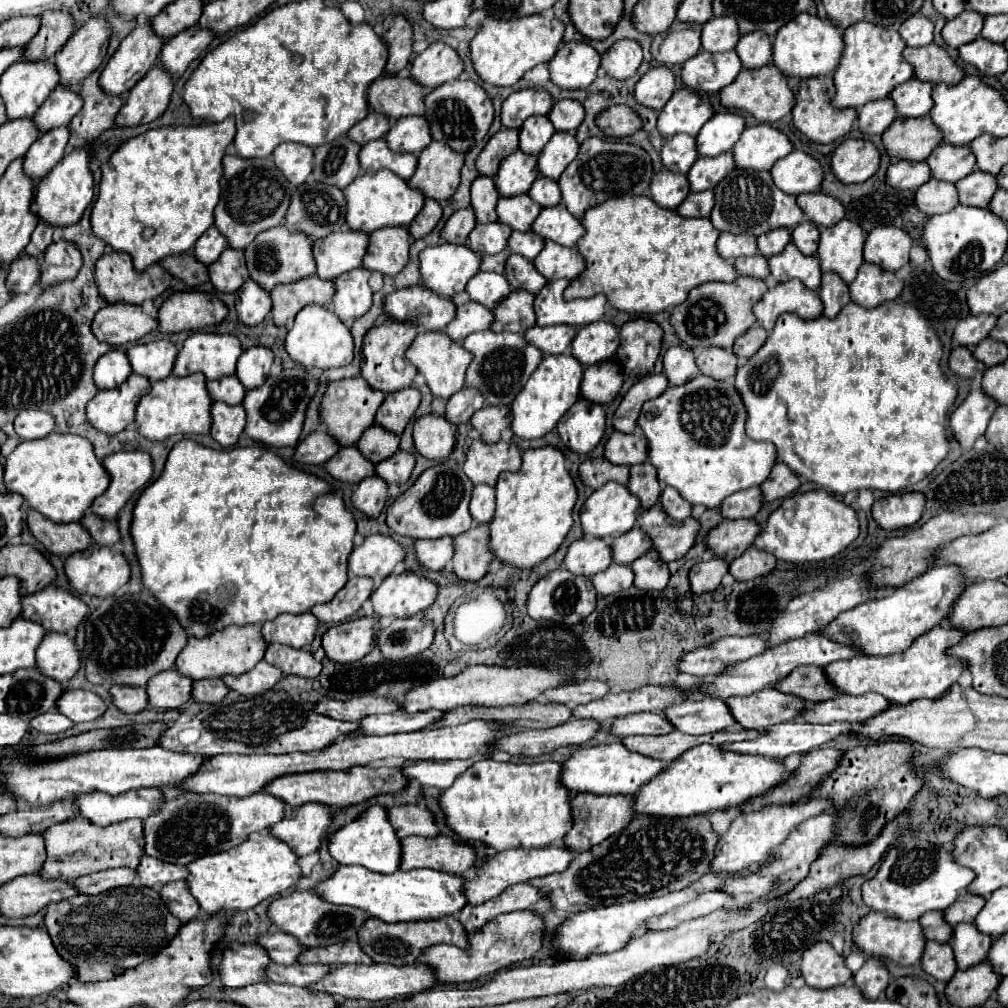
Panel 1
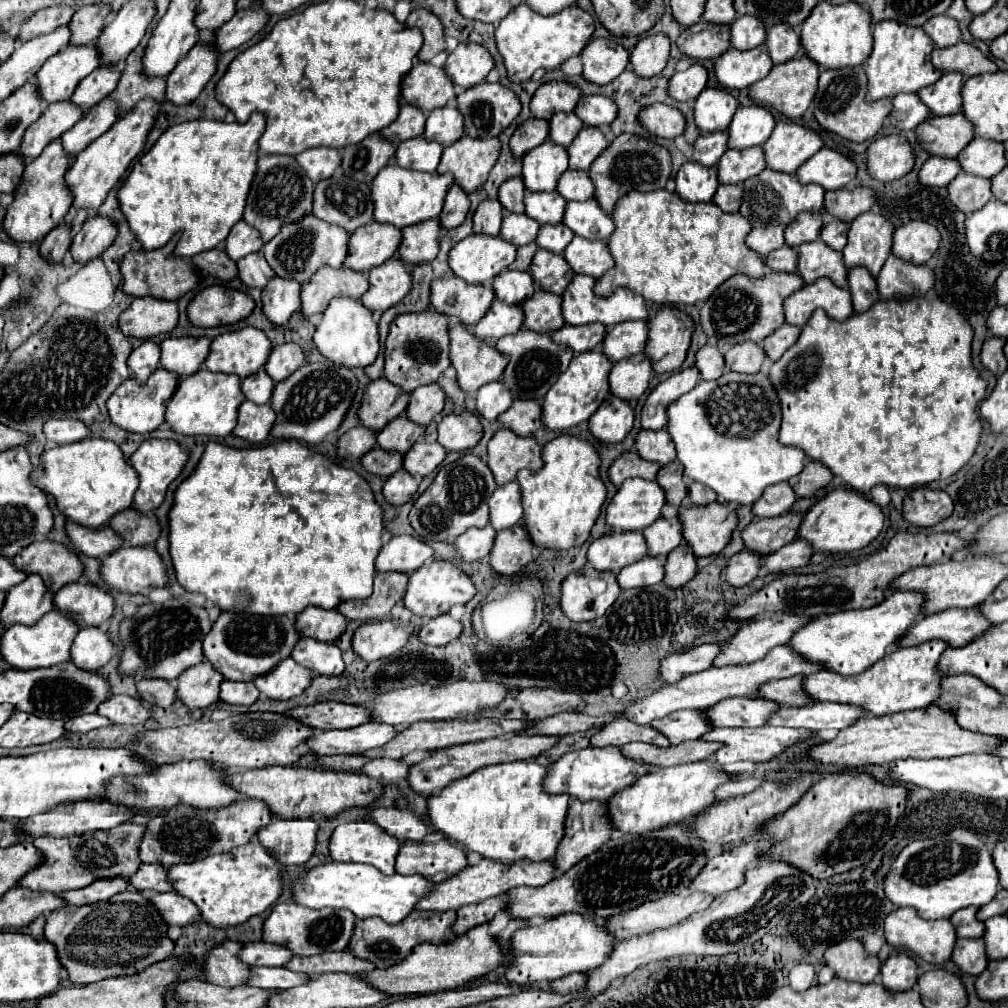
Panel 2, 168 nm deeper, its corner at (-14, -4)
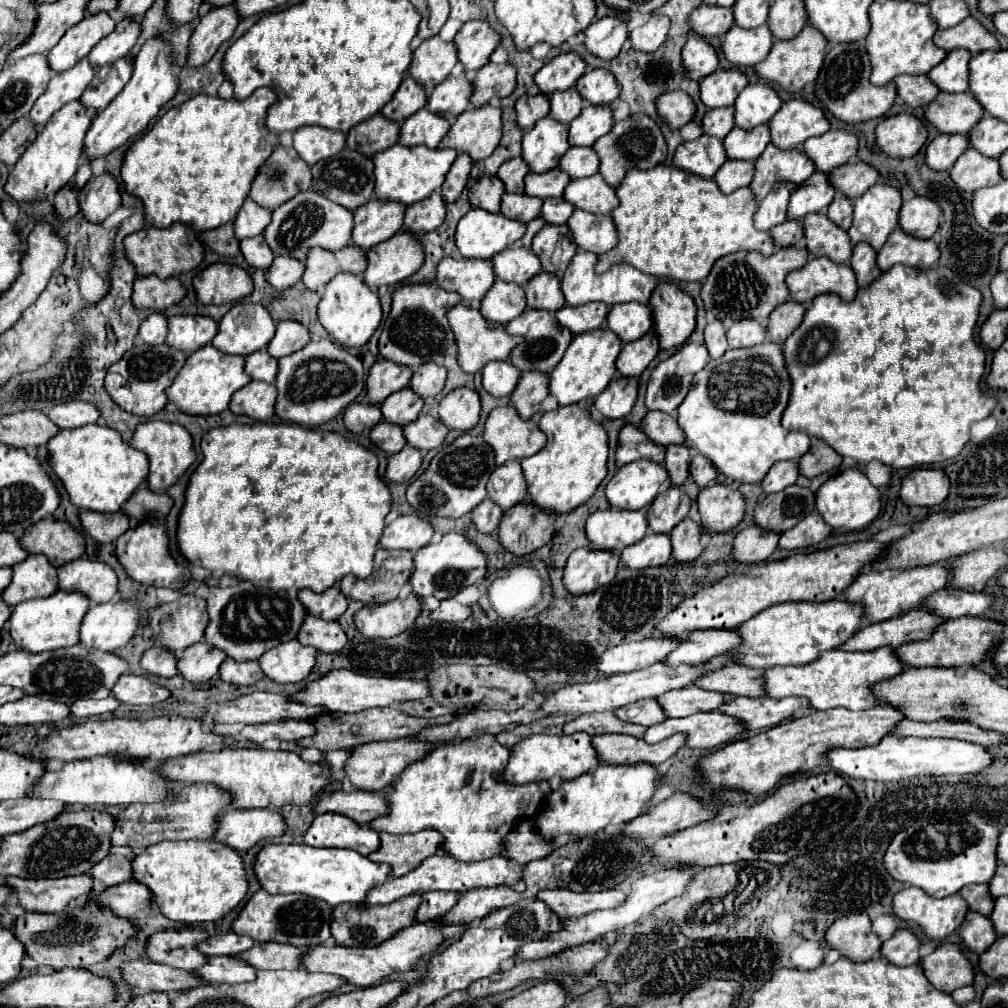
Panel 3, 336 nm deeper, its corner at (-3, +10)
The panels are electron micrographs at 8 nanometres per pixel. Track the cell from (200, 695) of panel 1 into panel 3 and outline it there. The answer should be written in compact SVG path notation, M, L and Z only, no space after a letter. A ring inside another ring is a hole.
M225 659L221 669L221 679L227 681L227 683L233 683L233 685L251 685L259 679L263 679L263 671L259 669L259 663L257 661L235 661L235 659Z

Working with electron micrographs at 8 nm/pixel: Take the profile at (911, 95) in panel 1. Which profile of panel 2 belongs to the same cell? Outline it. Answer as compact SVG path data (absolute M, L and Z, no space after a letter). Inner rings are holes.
M946 73L942 75L934 85L922 89L918 97L926 107L930 109L932 115L954 115L960 113L962 109L962 99L960 99L960 89L962 89L964 77L960 73Z

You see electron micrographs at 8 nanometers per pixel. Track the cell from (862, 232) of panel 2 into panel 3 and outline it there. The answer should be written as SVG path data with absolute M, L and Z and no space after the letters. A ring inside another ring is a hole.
M877 181L863 197L855 199L855 215L849 229L851 243L857 245L859 241L867 241L879 251L889 233L899 227L901 203L901 189Z

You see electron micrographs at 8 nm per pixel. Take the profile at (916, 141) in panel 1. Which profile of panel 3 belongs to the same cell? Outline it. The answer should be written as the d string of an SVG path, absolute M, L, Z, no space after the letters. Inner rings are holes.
M939 93L927 107L925 117L941 133L969 133L983 117L983 107L971 97L971 93Z

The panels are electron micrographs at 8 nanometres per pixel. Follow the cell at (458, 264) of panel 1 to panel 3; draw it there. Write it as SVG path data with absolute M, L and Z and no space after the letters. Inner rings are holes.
M471 209L457 225L457 249L467 259L491 259L499 251L519 241L527 231L527 223L501 217L501 213L487 213L485 209Z

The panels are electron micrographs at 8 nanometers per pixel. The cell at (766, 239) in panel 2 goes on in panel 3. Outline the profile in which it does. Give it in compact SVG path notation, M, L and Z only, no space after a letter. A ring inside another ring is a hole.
M775 185L771 193L759 203L755 213L755 227L761 231L769 231L771 227L783 223L787 219L787 201L791 195L791 185Z

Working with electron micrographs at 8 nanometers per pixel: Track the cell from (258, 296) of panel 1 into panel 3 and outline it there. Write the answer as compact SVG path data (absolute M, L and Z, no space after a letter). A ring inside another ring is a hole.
M275 257L273 265L269 267L267 281L275 289L287 289L295 285L303 277L303 263L295 261L295 257Z

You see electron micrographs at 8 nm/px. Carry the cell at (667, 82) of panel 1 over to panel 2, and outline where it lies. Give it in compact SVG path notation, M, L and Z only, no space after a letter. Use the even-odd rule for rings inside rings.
M694 63L686 71L674 73L670 77L670 81L668 81L668 93L676 101L694 101L698 97L698 93L706 87L706 79L708 79L706 69Z

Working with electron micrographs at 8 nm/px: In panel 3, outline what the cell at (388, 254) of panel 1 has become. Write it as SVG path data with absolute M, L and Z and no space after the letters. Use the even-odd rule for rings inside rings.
M431 193L427 201L419 201L419 205L409 205L405 211L405 231L413 233L429 233L443 223L445 217L445 201L441 193Z

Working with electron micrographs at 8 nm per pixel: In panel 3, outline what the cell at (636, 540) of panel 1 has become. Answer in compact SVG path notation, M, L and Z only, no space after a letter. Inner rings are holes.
M669 487L661 495L655 497L647 511L649 529L653 533L671 533L671 529L681 523L691 507L691 499L679 487Z

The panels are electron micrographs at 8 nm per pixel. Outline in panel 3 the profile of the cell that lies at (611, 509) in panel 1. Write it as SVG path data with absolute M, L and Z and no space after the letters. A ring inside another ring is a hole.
M637 459L619 467L615 477L607 483L605 493L613 509L645 509L653 503L667 477L665 465L651 459Z

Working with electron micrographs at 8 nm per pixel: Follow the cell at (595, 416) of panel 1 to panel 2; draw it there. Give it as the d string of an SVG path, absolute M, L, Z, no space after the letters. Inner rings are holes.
M614 395L598 407L598 411L590 417L588 429L592 437L600 443L620 443L634 423L634 411L628 401L622 401Z

